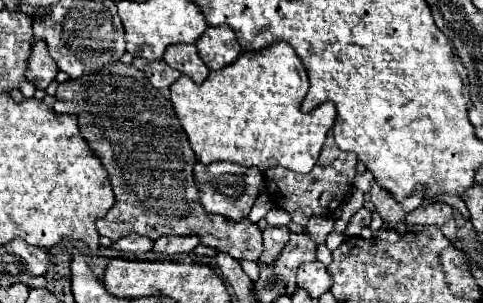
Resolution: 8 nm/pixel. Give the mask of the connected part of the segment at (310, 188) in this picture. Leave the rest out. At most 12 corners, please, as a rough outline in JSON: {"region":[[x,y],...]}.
{"region":[[330,131],[318,163],[300,175],[264,171],[274,205],[304,227],[330,217],[352,189],[356,155]]}

